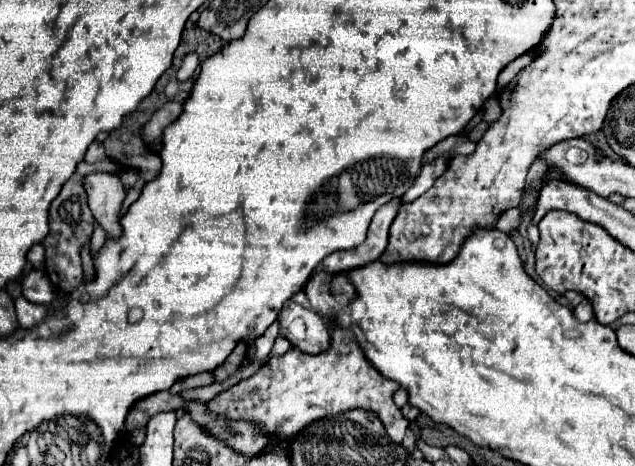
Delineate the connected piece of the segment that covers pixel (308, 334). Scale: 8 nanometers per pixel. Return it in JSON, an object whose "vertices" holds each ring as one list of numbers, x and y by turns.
{"vertices":[[289,300,281,314,281,334,287,336,293,346,307,354,321,354,329,350,329,330,327,322,315,314,311,308,303,308]]}

